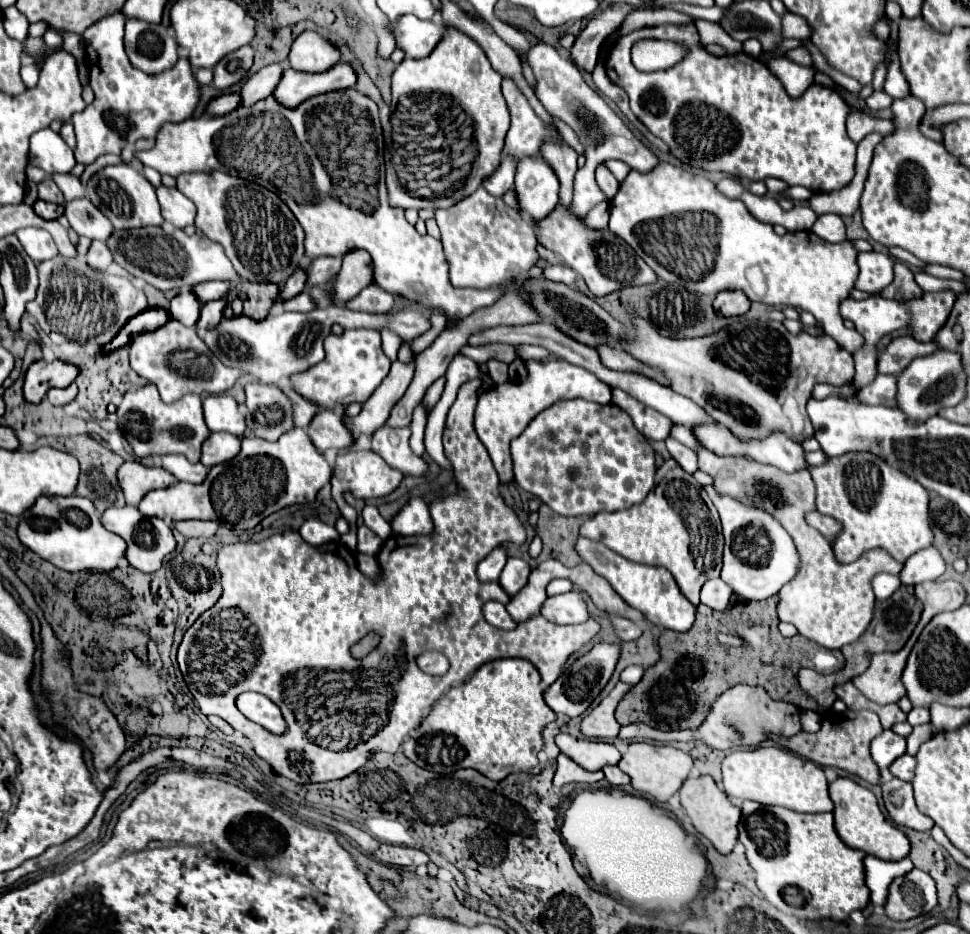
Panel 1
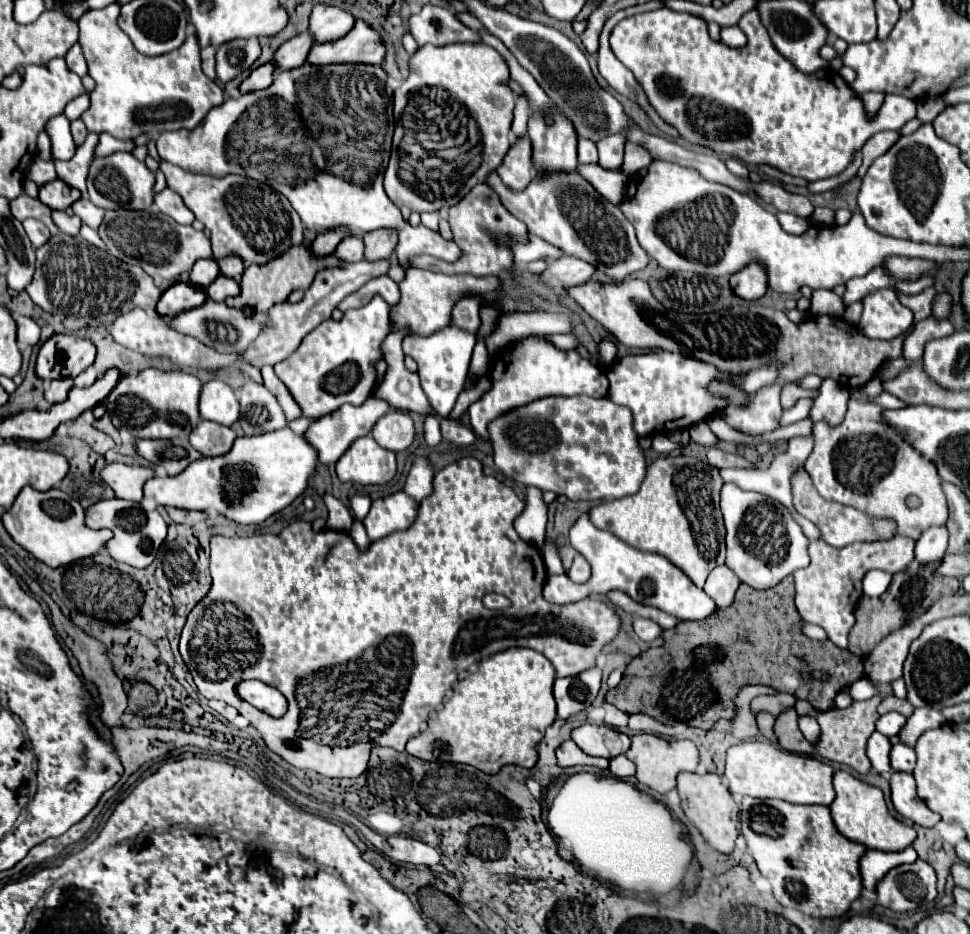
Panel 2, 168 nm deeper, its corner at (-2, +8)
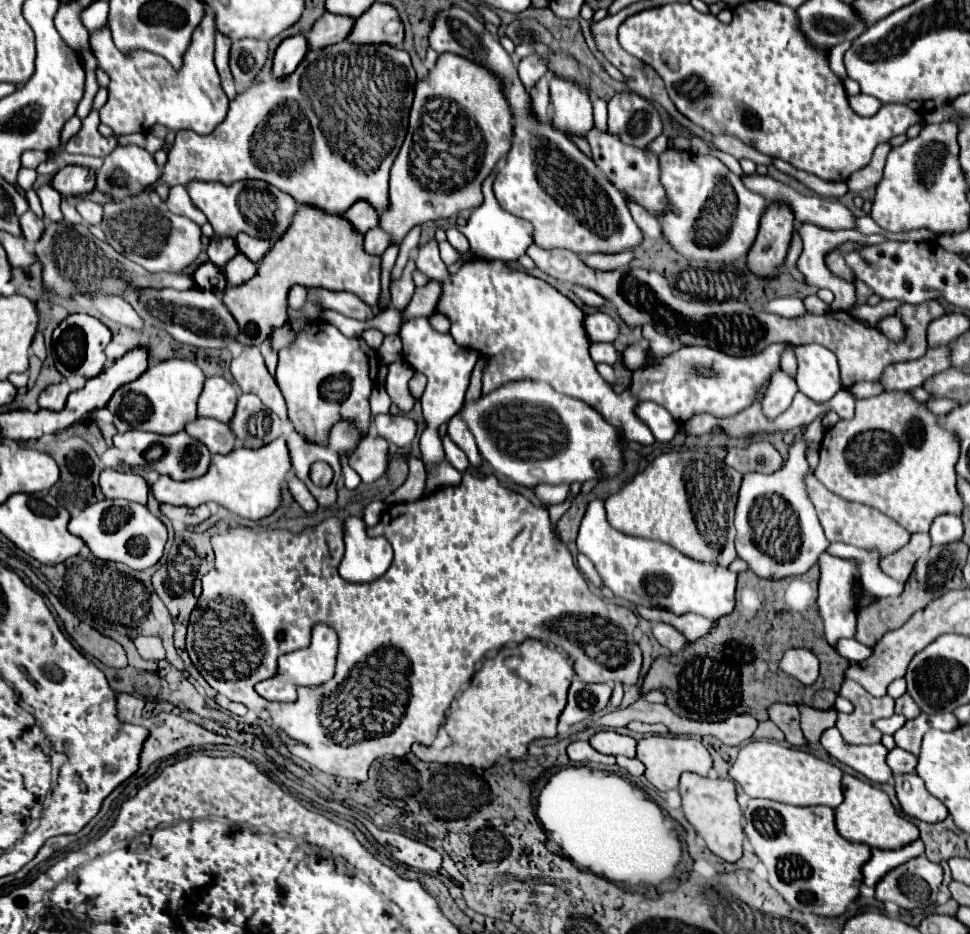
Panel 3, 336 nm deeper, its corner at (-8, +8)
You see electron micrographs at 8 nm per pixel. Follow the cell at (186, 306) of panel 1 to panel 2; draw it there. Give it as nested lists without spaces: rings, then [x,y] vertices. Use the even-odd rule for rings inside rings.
[[[198,260],[190,272],[190,284],[206,288],[214,278],[218,278],[218,264],[216,260]]]

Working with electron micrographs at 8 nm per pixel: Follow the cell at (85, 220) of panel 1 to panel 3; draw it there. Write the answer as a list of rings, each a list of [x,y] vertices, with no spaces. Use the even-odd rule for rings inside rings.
[[[78,200],[76,210],[84,218],[86,224],[100,224],[102,222],[102,204],[90,202],[90,200]]]

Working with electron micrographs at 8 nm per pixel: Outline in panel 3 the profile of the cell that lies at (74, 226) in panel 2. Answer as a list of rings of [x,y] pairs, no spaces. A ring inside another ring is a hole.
[[[44,184],[36,190],[38,198],[40,198],[40,204],[42,204],[42,210],[44,210],[44,218],[50,220],[50,222],[60,222],[62,220],[62,212],[60,212],[60,194],[50,186],[50,184]]]

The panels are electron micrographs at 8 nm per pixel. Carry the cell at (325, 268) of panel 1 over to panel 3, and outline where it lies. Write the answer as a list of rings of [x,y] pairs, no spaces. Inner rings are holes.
[[[380,226],[372,228],[366,232],[366,240],[364,240],[364,248],[368,254],[384,254],[384,250],[392,244],[392,236],[386,234]]]

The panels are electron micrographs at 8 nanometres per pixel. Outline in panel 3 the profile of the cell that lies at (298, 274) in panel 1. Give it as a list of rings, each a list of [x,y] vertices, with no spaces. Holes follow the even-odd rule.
[[[366,200],[354,202],[344,214],[356,226],[358,232],[368,232],[370,228],[378,226],[378,220],[380,220],[380,214],[376,212],[376,208]]]

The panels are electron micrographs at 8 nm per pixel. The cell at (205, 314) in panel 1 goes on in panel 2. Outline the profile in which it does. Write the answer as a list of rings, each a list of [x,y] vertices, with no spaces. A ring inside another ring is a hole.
[[[218,276],[208,288],[206,288],[206,296],[214,302],[224,302],[228,296],[238,296],[240,294],[240,286],[238,280],[234,278],[226,278],[226,276]]]

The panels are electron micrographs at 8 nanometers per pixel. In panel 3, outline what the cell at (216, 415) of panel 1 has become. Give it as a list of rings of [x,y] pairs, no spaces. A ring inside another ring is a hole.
[[[222,376],[206,378],[204,390],[198,398],[198,416],[208,416],[220,422],[230,422],[230,418],[234,416],[236,398],[238,398],[238,392],[234,384],[230,384]]]

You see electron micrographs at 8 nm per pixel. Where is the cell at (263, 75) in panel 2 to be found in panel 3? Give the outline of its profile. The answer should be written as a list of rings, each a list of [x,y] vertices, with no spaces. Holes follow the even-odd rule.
[[[296,34],[296,36],[286,38],[278,46],[276,56],[274,56],[274,66],[272,66],[274,78],[290,76],[290,72],[296,70],[296,66],[306,56],[306,52],[308,52],[308,40],[304,34]]]

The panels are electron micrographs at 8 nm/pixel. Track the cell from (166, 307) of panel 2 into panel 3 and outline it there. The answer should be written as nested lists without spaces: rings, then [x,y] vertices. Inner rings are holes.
[[[204,262],[204,264],[196,270],[194,280],[196,280],[196,284],[198,284],[200,288],[206,288],[206,290],[224,290],[224,288],[228,286],[222,268],[214,266],[212,262]]]

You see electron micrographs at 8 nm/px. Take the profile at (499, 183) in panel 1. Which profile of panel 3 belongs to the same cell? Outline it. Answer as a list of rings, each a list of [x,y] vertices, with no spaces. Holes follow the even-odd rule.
[[[532,54],[532,56],[522,58],[518,62],[518,74],[520,74],[520,80],[526,88],[534,86],[536,78],[544,76],[546,72],[548,72],[548,60],[542,54]]]

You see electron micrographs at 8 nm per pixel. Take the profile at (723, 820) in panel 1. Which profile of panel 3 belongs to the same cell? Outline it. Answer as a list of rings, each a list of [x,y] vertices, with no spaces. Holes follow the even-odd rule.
[[[684,772],[680,778],[680,796],[682,796],[682,810],[686,820],[694,826],[694,830],[704,838],[708,850],[720,856],[726,862],[736,862],[742,858],[742,810],[736,802],[736,788],[732,780],[710,780],[698,774]]]

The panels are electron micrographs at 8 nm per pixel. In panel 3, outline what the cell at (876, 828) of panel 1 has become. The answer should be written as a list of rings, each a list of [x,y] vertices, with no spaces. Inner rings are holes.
[[[850,774],[842,778],[842,788],[844,788],[844,802],[836,808],[836,828],[846,840],[862,842],[872,848],[884,848],[884,850],[902,848],[918,840],[918,828],[894,810],[886,792]]]

